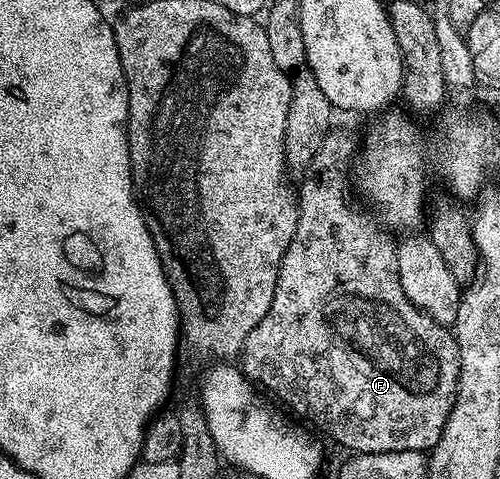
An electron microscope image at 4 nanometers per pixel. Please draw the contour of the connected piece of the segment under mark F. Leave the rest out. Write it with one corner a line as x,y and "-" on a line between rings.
330,129
313,158
311,165
313,175
302,184
301,194
299,190
297,227
295,236
291,236
291,244
281,261
279,280
275,284
275,300
271,300
271,308
267,308
267,316
263,316
263,320
259,320
255,328
251,328
251,336
247,336
245,349
239,355
239,366
250,382
260,387
262,391
273,390
272,397
282,407
290,406
298,414
296,415
298,419
306,418
306,420
301,419
306,423
314,422
323,433
330,434
339,445
346,446
349,452
359,454
403,452
404,450
429,452
437,445
439,436
449,419
449,413
457,400
457,385
461,376
461,352
454,333
446,325
436,323
403,293
397,263
397,242
389,239
384,234
386,233
384,229
377,230
376,224
369,219
368,209
365,211
357,207
357,202
349,191
349,178
345,175
349,158
355,157
356,154
358,157
359,138
349,130

